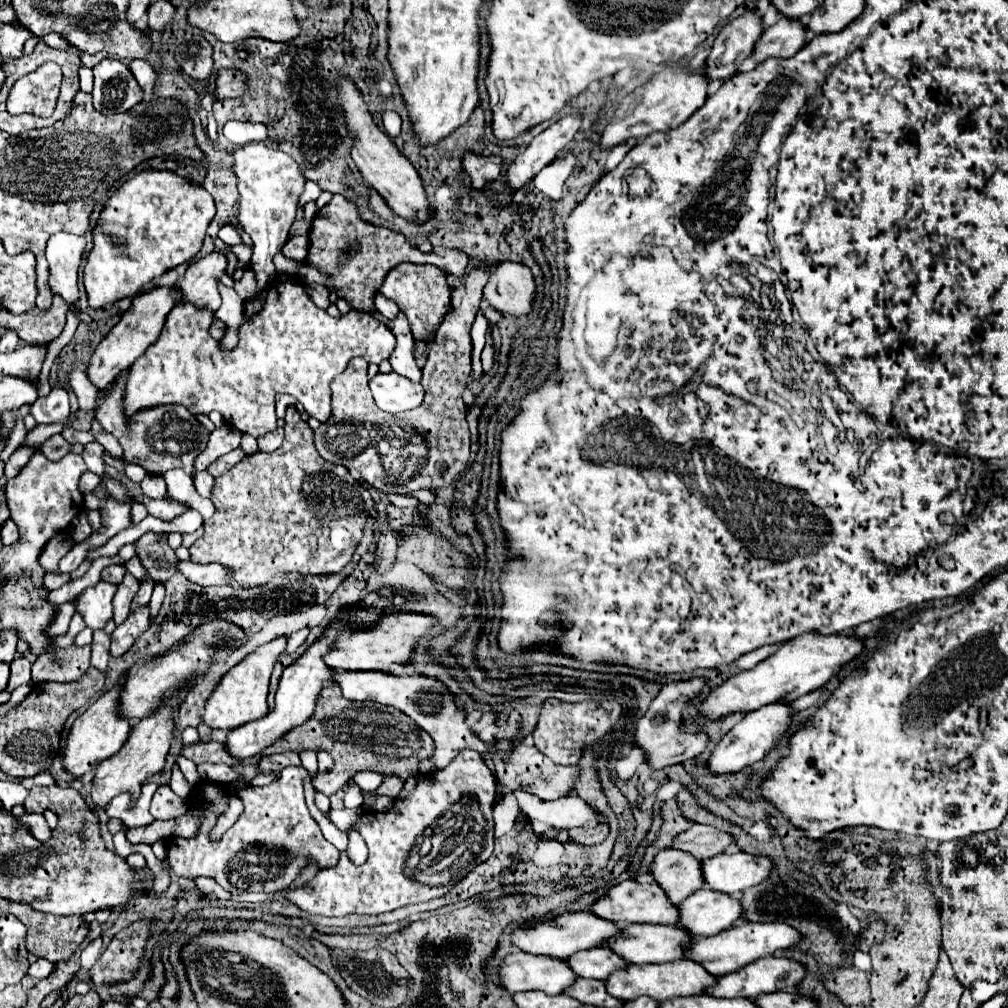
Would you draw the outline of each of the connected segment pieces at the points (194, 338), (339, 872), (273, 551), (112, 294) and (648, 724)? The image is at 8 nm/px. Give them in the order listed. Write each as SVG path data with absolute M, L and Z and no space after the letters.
M277 282L271 284L263 310L253 318L245 320L239 330L239 346L231 352L221 352L217 348L217 340L213 340L207 328L213 322L213 312L197 312L191 304L175 306L165 320L165 326L159 338L147 348L147 352L135 360L129 368L129 382L123 392L123 412L127 422L133 414L165 406L165 404L183 404L189 412L195 414L209 414L211 410L219 410L227 424L233 428L237 426L239 432L251 436L263 436L277 426L275 418L275 396L277 394L291 394L297 402L305 408L305 412L321 422L329 418L331 412L331 380L333 376L341 374L345 364L353 356L367 358L371 364L381 364L387 360L395 348L395 336L383 322L375 320L373 316L365 316L363 312L349 310L341 318L329 316L325 310L317 308L309 296L305 294L299 282Z
M461 750L443 770L407 778L403 792L395 798L393 808L389 812L365 812L355 822L355 830L361 834L361 838L369 848L369 860L363 866L353 866L344 851L340 853L337 868L317 872L317 876L301 888L273 893L239 891L237 900L262 903L272 901L275 896L283 896L291 904L299 906L309 914L347 916L347 914L383 914L407 904L417 904L443 896L449 888L453 888L453 882L441 886L427 886L417 880L409 880L409 876L405 874L409 850L413 848L415 838L419 838L427 828L433 826L433 822L439 816L443 816L453 804L457 804L463 798L473 798L477 802L479 812L485 818L487 826L485 834L489 834L493 824L493 802L497 788L499 782L485 766L481 754L475 750Z
M291 406L285 416L285 440L281 448L271 454L249 454L227 474L215 478L215 486L211 492L215 514L205 520L205 534L189 548L191 562L217 562L229 568L233 588L263 586L281 572L299 572L313 576L339 572L349 564L367 522L367 518L361 512L357 514L355 510L359 508L359 502L355 502L353 498L349 498L347 502L345 492L353 492L353 488L359 488L355 480L345 482L335 476L325 476L325 460L321 460L319 452L315 452L313 448L313 430L299 418L299 412Z
M141 170L107 200L103 206L99 220L93 228L93 248L87 254L87 264L83 268L83 284L87 290L89 306L103 308L105 304L113 304L121 298L135 296L141 286L161 276L163 272L189 262L203 246L205 230L215 216L213 196L201 188L191 184L187 178L169 172L169 170Z
M701 678L665 684L661 688L661 692L657 694L657 698L649 704L643 718L637 722L631 742L643 750L645 760L653 770L661 770L661 768L667 768L667 766L673 766L673 764L683 764L683 762L695 758L697 754L701 754L705 750L707 736L705 734L687 734L687 732L683 732L683 724L681 724L683 708L705 686L707 686L707 680L701 680Z

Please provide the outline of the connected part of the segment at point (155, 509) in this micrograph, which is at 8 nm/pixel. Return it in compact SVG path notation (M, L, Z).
M139 496L139 498L133 498L133 502L145 504L147 512L155 518L161 518L161 520L175 520L179 514L185 512L185 508L181 508L177 502L169 502L165 498L153 500L153 498L147 498L147 496Z

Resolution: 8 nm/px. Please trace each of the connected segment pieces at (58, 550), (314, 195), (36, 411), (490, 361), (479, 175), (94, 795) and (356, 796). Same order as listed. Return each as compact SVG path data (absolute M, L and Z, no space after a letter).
M65 530L65 532L61 532L59 536L55 534L49 542L47 542L47 546L45 546L45 550L41 552L41 566L45 568L45 572L53 572L55 574L55 570L57 570L57 564L59 564L59 560L75 546L77 542L71 538L71 534Z
M307 182L305 190L303 190L303 196L299 198L299 208L303 208L309 200L317 200L319 194L321 194L321 188L315 182Z
M53 388L49 396L37 398L31 404L31 414L39 424L53 424L53 422L65 422L69 412L69 398L67 392L61 388Z
M488 329L485 335L486 344L481 353L482 368L485 373L488 373L495 364L495 350L493 346L490 330Z
M469 154L463 160L463 168L471 176L473 186L485 186L489 180L495 180L501 172L501 158L497 156L477 156Z
M161 708L155 714L143 718L133 728L127 742L121 746L121 750L97 766L97 772L93 778L93 788L91 788L91 800L93 800L95 808L105 808L115 796L119 796L123 792L131 794L129 806L133 806L141 794L143 782L163 770L165 756L167 756L169 744L171 744L171 736L173 736L173 708Z
M349 784L349 788L347 788L347 792L345 792L345 798L343 798L343 802L345 802L345 808L359 808L361 806L361 802L363 802L363 796L361 796L361 788L357 788L357 784Z

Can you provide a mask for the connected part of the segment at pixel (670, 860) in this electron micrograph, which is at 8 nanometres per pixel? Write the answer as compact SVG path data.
M671 848L661 850L655 856L649 864L649 874L673 904L679 904L689 892L703 886L699 860L693 860L693 856L681 856L681 852L673 852Z

